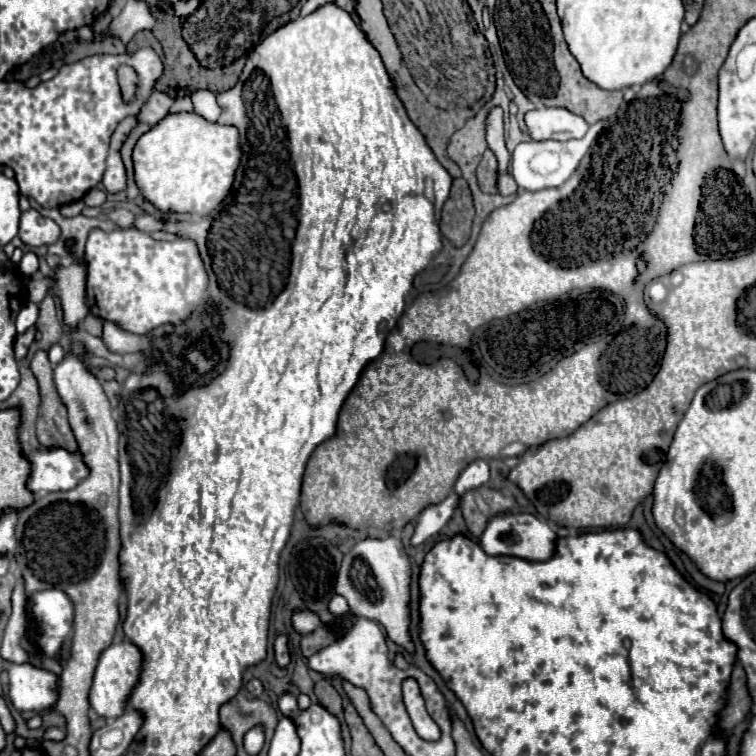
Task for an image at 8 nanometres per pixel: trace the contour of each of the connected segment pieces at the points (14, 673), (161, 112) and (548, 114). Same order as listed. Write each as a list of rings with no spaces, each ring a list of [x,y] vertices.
[[[11,664],[9,668],[9,698],[21,712],[47,712],[57,702],[59,678],[31,664]]]
[[[155,90],[155,92],[149,96],[149,100],[143,104],[143,108],[139,110],[137,120],[143,122],[143,124],[157,124],[157,122],[169,112],[171,104],[173,104],[173,100],[171,100],[167,94]]]
[[[537,108],[525,114],[533,140],[571,140],[583,138],[589,124],[565,108]]]

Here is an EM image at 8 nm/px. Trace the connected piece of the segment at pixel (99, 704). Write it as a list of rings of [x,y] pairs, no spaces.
[[[129,640],[119,642],[119,644],[111,644],[107,650],[103,650],[99,664],[97,664],[97,670],[95,670],[95,676],[93,676],[93,686],[89,692],[91,708],[99,716],[115,718],[127,710],[129,696],[131,696],[131,692],[137,686],[139,676],[141,676],[141,664],[143,664],[143,654],[141,654],[139,646],[135,646]]]

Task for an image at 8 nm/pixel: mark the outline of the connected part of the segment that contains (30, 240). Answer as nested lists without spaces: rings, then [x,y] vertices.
[[[25,210],[21,214],[21,222],[19,222],[19,238],[23,240],[23,244],[35,248],[35,246],[49,246],[53,242],[57,242],[61,230],[59,226],[51,220],[41,216],[37,210]]]

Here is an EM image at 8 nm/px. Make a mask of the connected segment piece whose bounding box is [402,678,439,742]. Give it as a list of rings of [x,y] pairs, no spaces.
[[[406,679],[402,684],[402,692],[403,701],[409,718],[411,718],[411,722],[413,722],[415,732],[417,732],[423,740],[429,740],[429,742],[437,740],[439,734],[433,734],[433,730],[431,730],[431,726],[435,726],[435,722],[431,720],[426,710],[425,701],[421,696],[417,682],[414,679]]]

